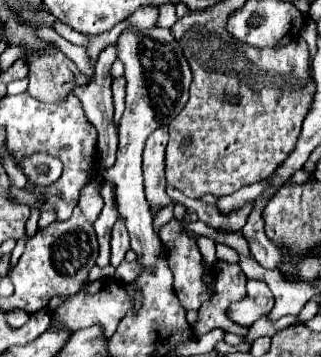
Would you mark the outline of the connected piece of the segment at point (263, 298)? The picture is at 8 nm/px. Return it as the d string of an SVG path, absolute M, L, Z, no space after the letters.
M248 279L246 289L246 297L240 302L231 304L226 315L234 323L251 326L256 319L272 311L274 295L264 281Z

